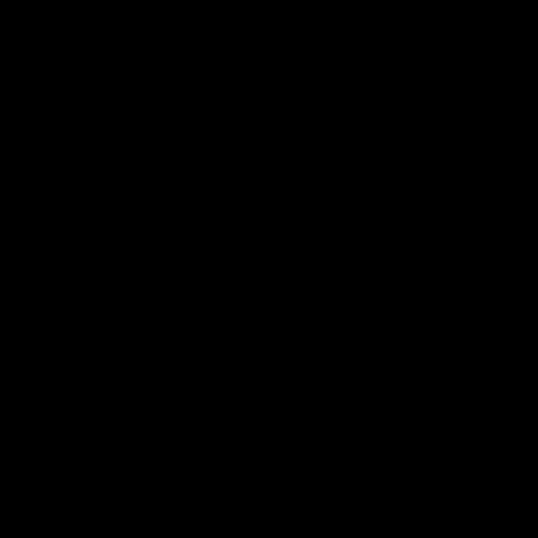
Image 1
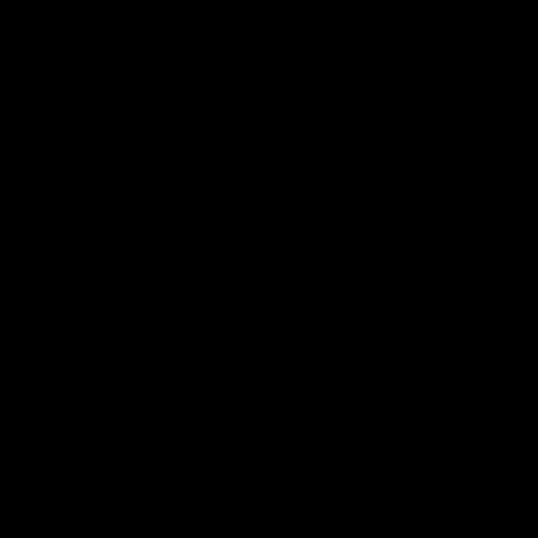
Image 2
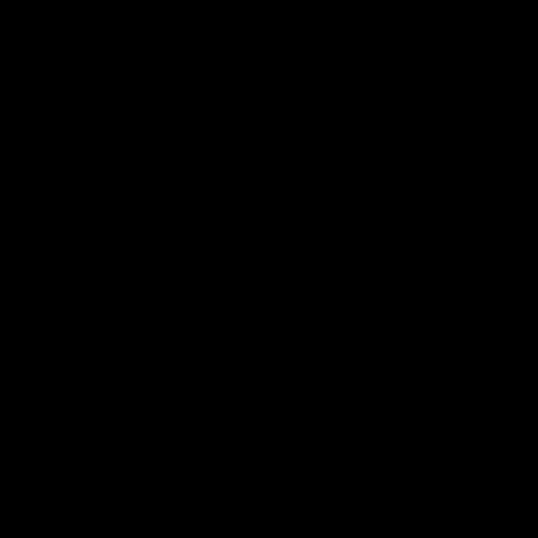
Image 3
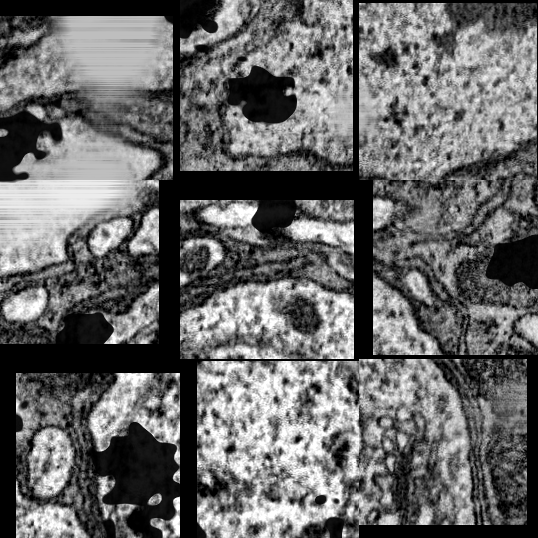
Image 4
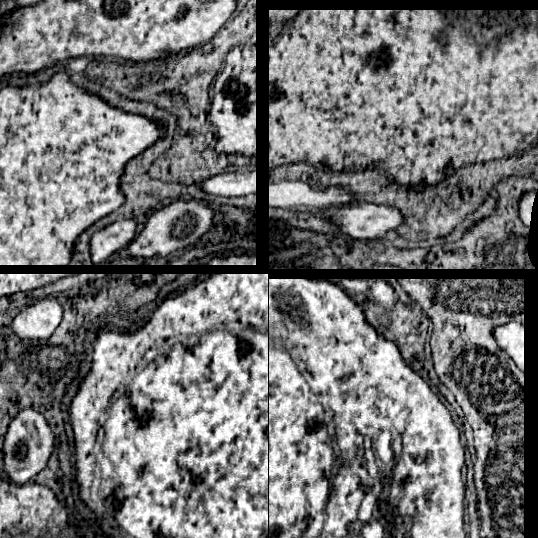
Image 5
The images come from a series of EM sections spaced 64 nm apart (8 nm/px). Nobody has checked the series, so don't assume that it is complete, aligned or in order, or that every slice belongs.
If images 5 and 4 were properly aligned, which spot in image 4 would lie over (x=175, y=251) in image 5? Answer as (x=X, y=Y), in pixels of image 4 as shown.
(x=196, y=282)

